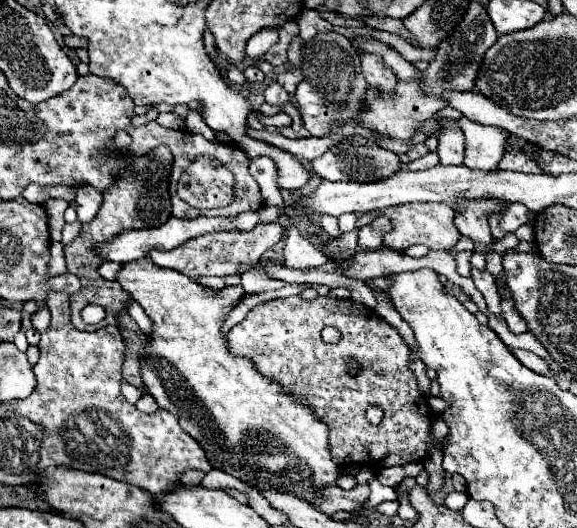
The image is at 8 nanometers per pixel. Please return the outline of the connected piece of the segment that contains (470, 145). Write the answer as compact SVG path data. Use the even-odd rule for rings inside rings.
M461 117L459 125L465 133L465 165L479 171L497 171L509 133L499 127L475 123L467 117Z

